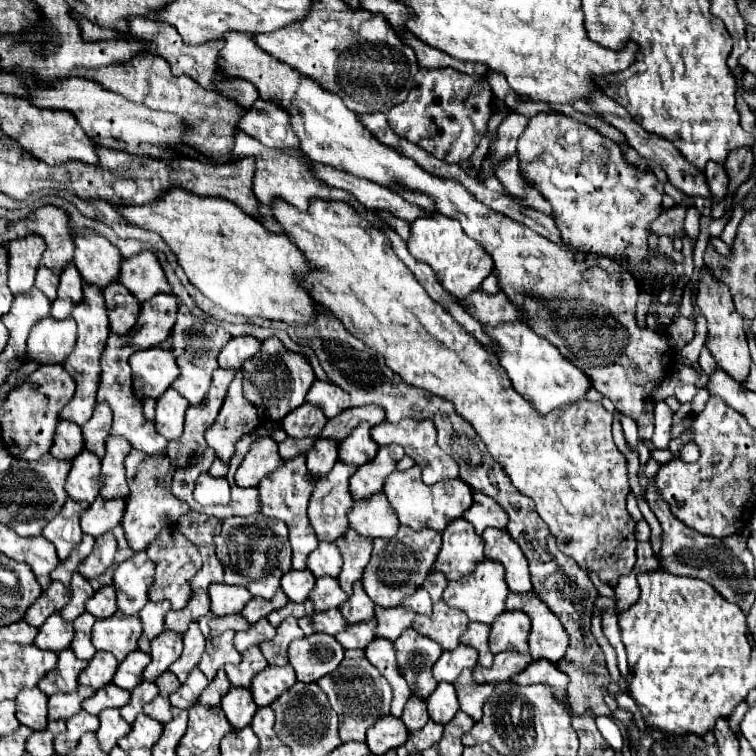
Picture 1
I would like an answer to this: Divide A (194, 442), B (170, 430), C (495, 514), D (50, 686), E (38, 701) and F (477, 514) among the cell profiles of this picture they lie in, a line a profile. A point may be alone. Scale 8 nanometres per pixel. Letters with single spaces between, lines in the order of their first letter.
A
B
C F
D
E

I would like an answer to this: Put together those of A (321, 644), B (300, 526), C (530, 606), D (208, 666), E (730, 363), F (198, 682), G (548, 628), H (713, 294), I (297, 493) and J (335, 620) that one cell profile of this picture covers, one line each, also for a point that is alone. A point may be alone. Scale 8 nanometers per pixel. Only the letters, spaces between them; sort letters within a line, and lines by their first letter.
A
B I
C G
D
E H
F
J

